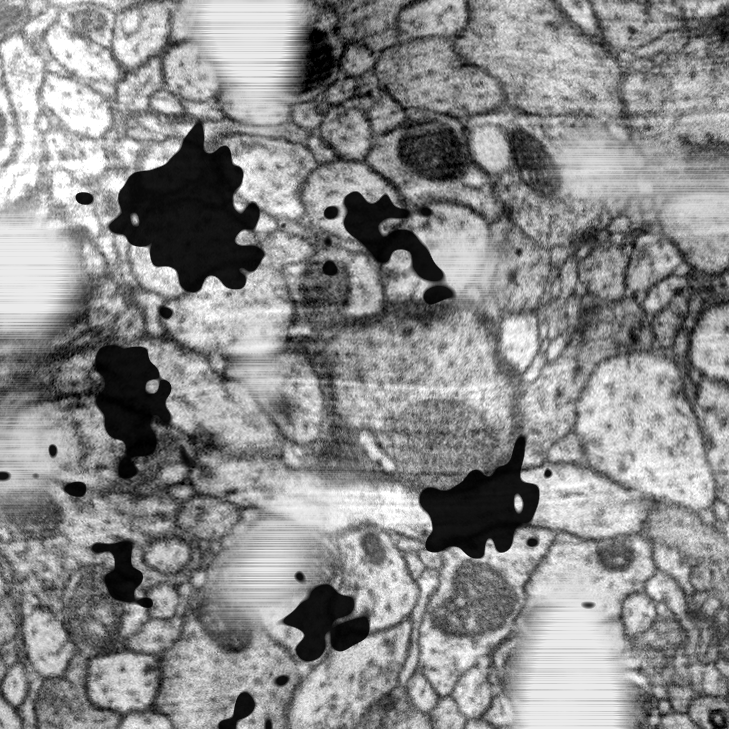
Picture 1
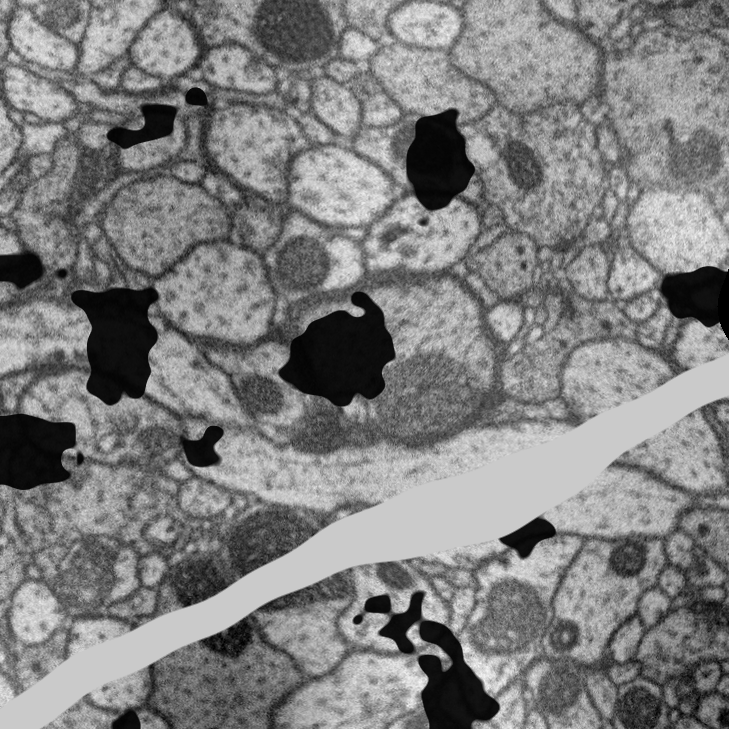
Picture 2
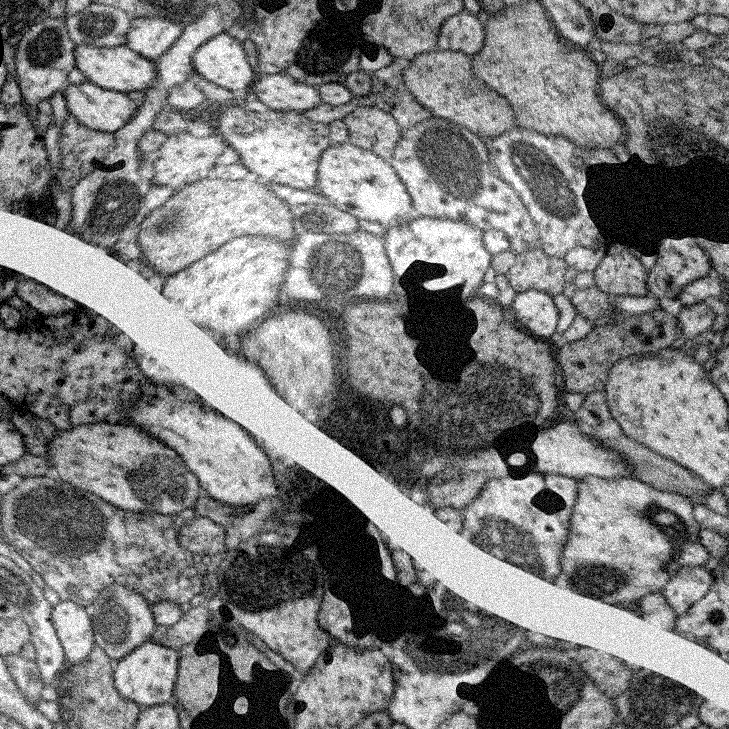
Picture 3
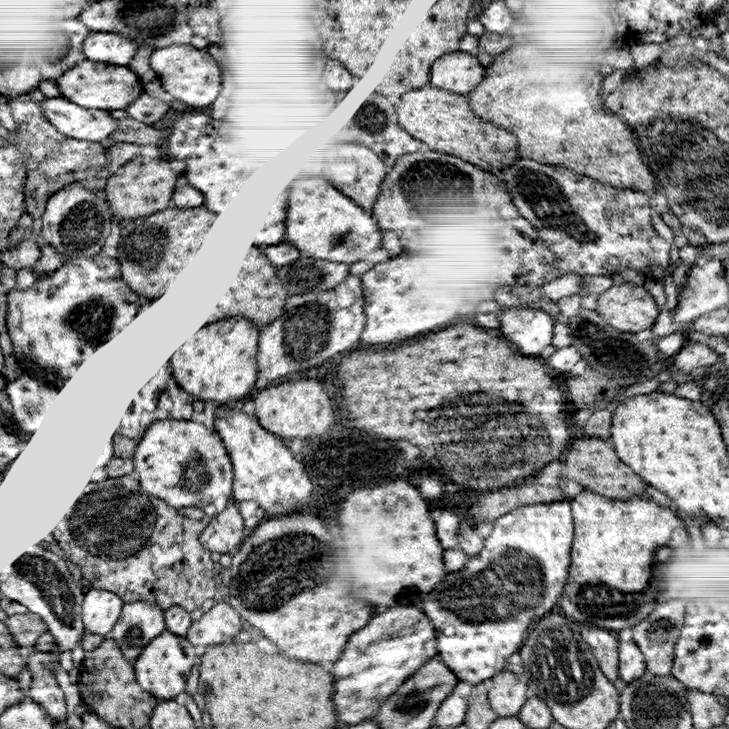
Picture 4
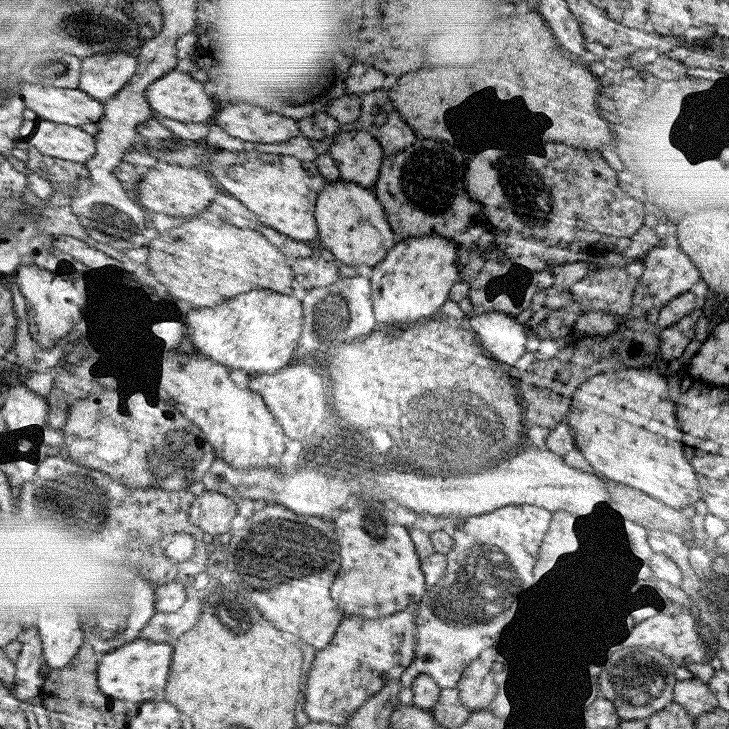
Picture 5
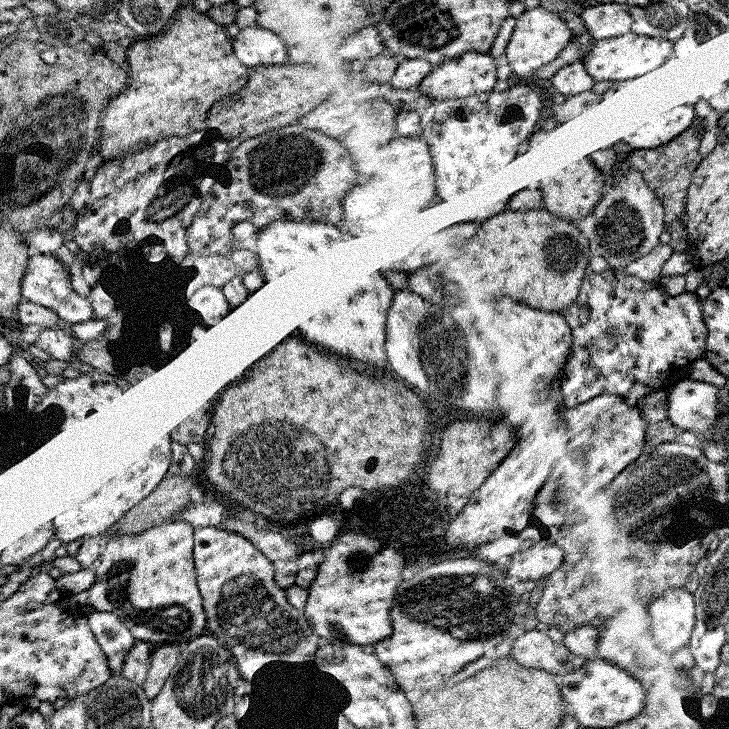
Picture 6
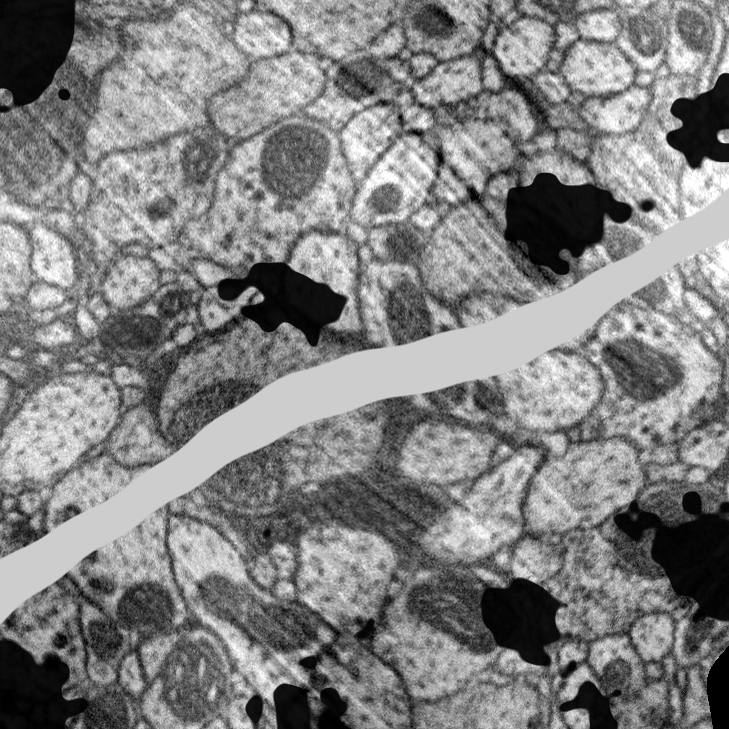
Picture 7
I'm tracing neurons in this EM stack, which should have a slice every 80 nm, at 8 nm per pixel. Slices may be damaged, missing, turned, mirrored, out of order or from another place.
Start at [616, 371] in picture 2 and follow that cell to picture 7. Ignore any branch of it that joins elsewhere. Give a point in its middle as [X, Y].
[64, 419]

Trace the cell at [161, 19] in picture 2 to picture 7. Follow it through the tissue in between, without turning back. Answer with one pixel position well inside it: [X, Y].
[521, 50]

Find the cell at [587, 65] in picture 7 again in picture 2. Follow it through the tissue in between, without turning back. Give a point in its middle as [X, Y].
[37, 44]

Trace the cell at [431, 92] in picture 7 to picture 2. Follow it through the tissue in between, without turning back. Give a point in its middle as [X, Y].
[228, 67]

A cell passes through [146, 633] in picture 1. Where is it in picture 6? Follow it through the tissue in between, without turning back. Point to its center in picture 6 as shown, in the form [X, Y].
[531, 649]

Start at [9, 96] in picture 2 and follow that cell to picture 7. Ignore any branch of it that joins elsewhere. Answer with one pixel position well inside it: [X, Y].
[614, 115]

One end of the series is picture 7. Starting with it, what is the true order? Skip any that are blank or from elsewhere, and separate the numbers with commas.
7, 4, 6, 3, 5, 1, 2

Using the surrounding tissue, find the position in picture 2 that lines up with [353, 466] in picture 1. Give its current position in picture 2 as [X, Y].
[338, 437]

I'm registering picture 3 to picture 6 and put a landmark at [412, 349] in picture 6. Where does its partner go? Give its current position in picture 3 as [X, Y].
[365, 277]

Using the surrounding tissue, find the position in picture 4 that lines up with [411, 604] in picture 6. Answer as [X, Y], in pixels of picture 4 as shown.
[326, 565]

